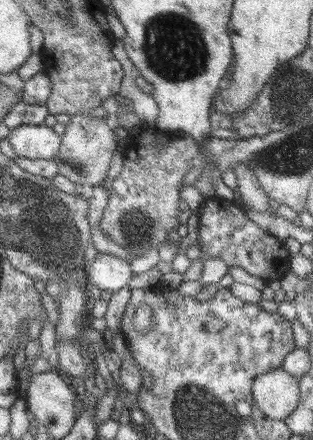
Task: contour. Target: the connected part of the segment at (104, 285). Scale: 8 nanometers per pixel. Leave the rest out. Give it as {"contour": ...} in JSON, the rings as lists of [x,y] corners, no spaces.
{"contour":[[[96,253],[94,259],[85,264],[82,273],[88,284],[99,288],[103,296],[120,290],[133,274],[129,261],[104,253]]]}

